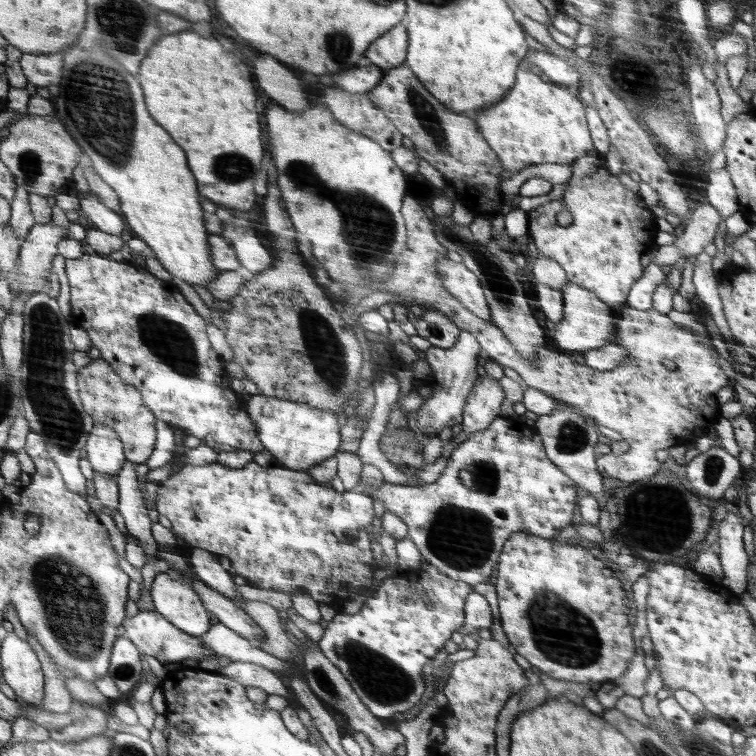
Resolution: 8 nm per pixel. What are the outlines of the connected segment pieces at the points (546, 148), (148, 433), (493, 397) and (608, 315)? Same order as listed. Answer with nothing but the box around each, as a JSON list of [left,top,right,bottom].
[[472,65,596,175],[79,358,159,464],[462,373,505,437],[553,280,617,354]]

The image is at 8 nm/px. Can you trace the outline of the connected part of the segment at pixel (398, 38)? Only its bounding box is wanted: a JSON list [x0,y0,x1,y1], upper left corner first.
[367,24,410,70]

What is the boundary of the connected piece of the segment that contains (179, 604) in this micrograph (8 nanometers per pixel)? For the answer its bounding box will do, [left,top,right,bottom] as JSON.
[152,573,210,638]

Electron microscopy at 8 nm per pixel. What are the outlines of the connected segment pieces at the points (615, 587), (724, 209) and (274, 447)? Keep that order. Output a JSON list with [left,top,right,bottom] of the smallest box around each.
[[493,532,635,683],[706,168,738,219],[247,395,340,471]]

